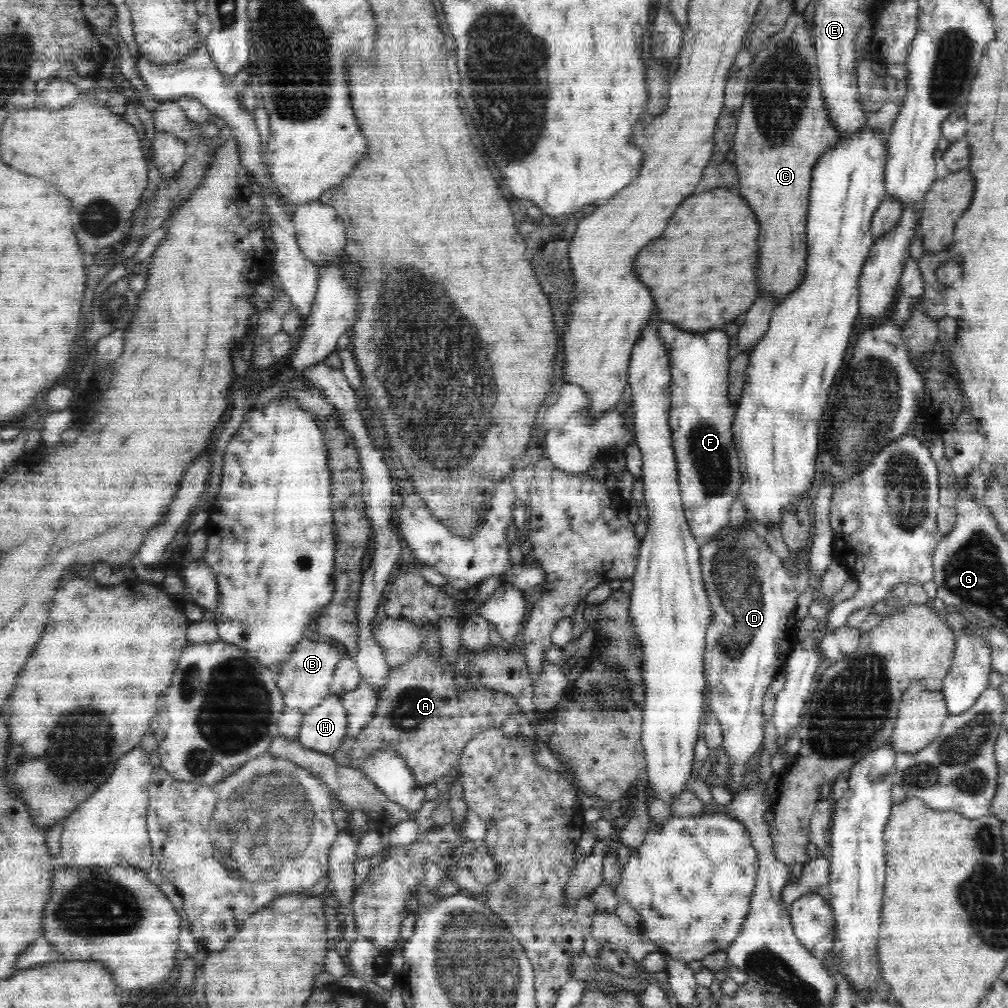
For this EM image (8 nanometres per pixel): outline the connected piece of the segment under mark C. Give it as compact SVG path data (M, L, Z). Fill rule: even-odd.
M810 25L786 28L764 42L764 49L750 64L746 100L740 108L734 142L740 194L760 224L758 286L762 292L772 292L778 303L794 293L806 276L812 168L841 138L823 99L814 44Z

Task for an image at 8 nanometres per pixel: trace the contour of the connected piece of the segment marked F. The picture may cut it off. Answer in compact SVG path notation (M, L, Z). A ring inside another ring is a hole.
M658 324L657 332L670 358L671 404L668 424L678 467L684 514L692 534L703 541L730 526L729 513L742 486L732 421L737 409L729 399L729 336L723 330L700 334Z

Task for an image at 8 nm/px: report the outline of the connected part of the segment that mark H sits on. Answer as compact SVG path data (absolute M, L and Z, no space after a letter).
M330 693L320 703L305 713L300 728L299 742L305 748L332 754L348 736L348 712L341 696Z

